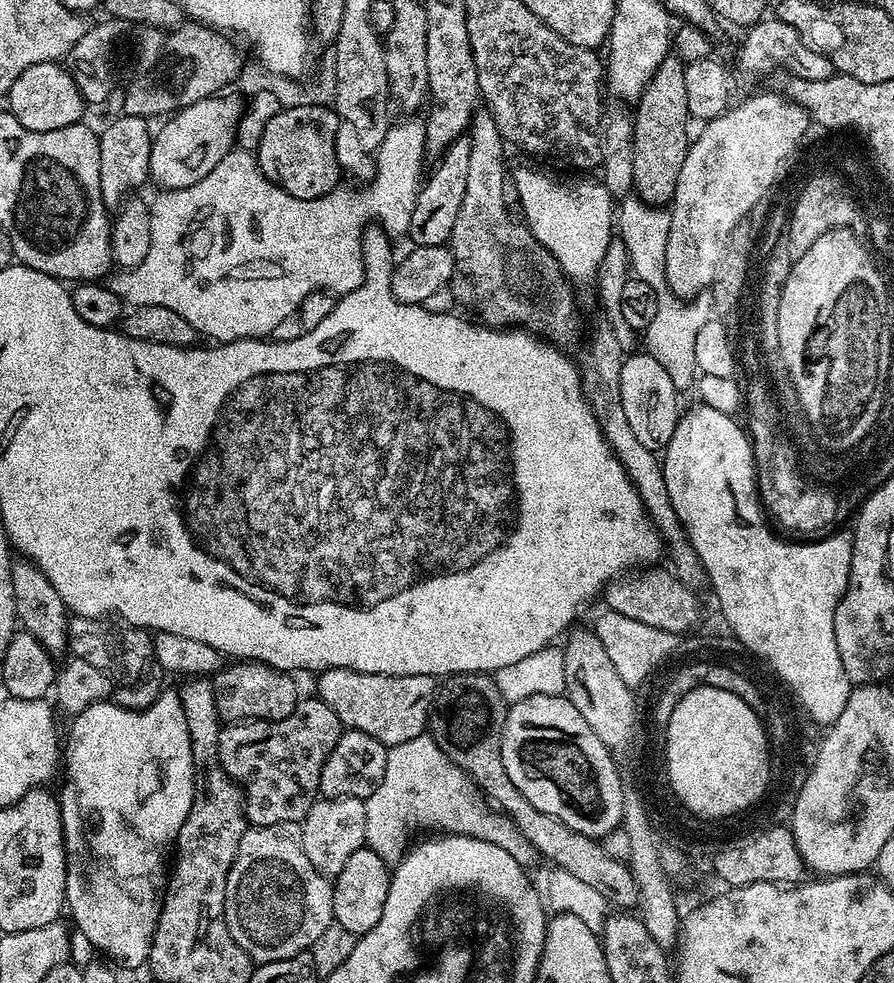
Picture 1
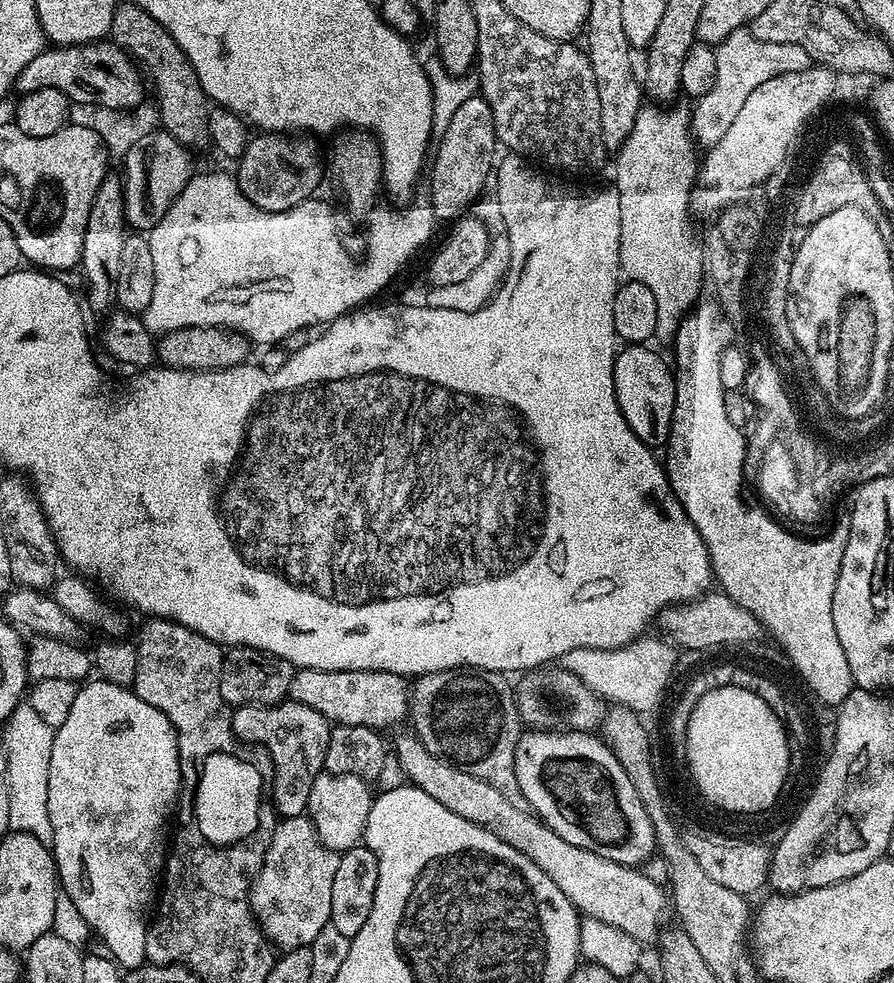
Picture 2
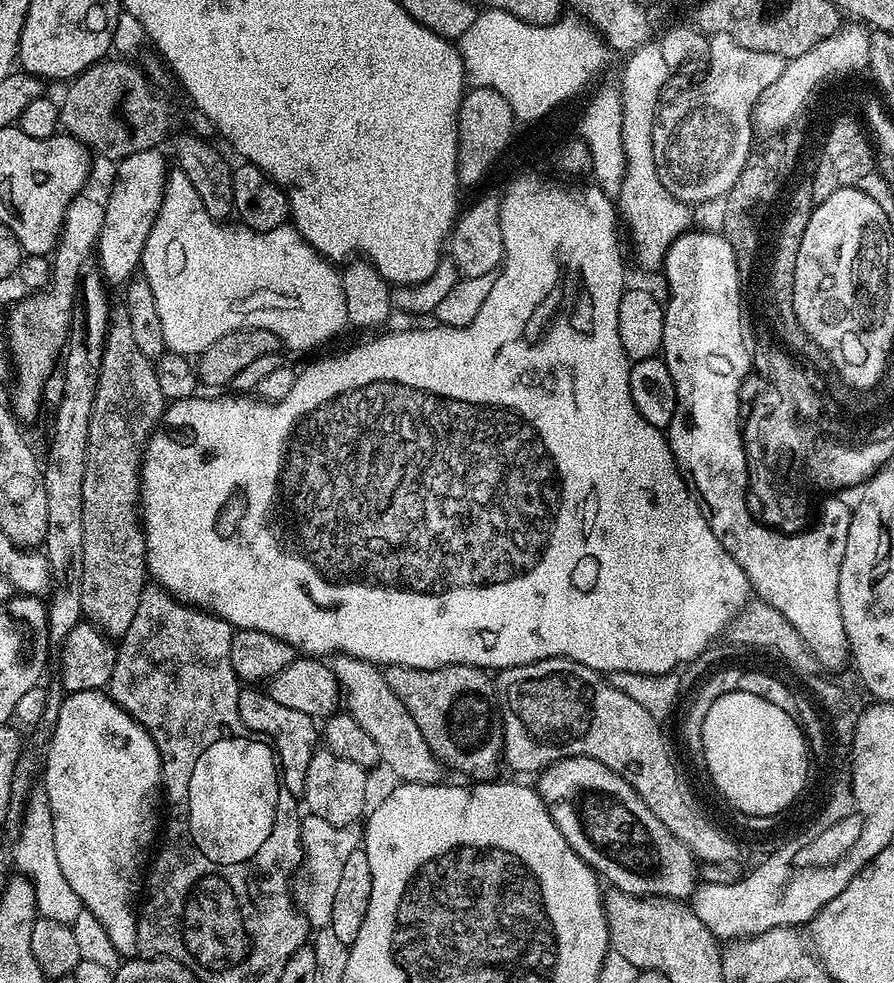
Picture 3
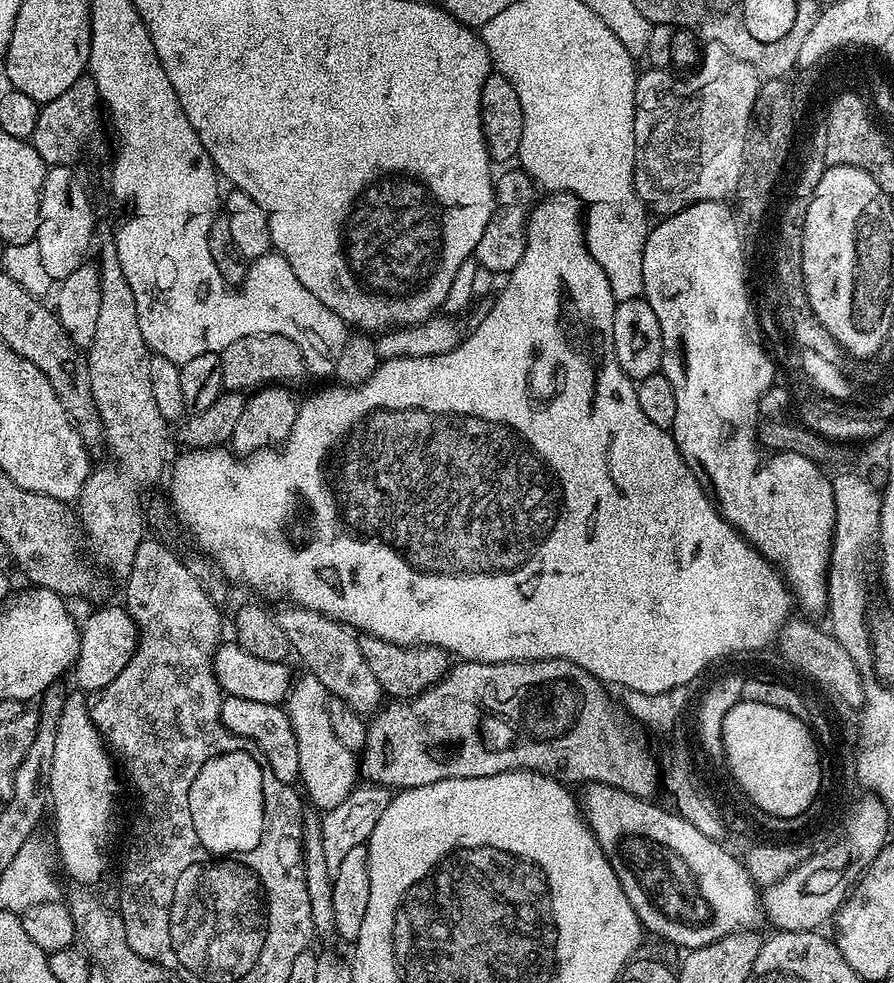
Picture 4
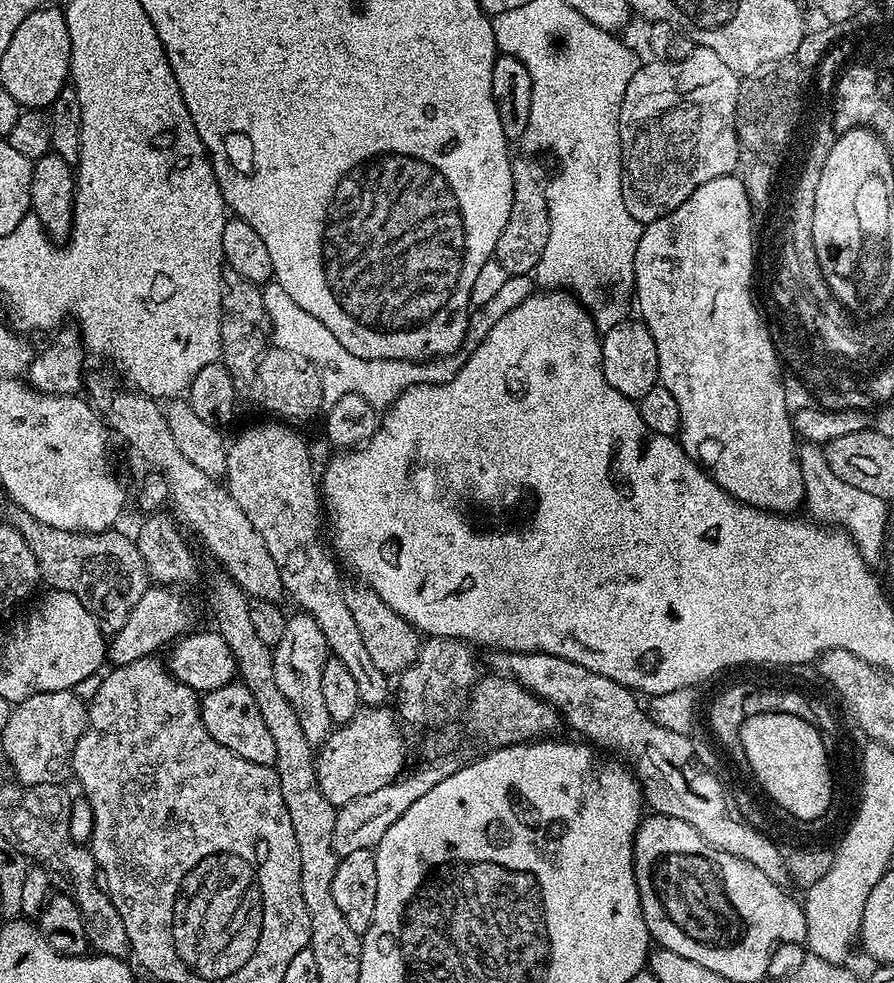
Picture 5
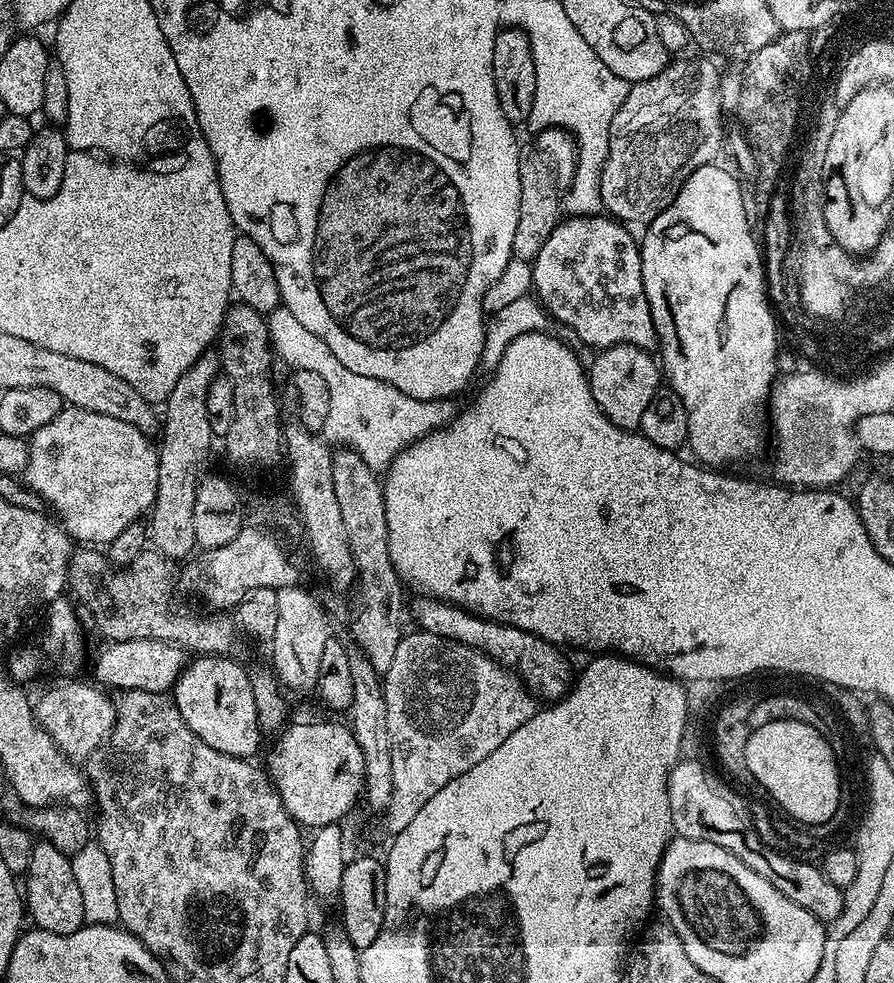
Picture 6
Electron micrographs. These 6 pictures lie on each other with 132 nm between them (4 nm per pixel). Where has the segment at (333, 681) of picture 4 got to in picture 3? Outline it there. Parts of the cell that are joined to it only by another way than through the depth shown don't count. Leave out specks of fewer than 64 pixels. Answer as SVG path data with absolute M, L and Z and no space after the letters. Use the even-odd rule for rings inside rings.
M343 654L333 655L330 667L340 684L343 707L377 744L380 764L388 767L397 776L397 781L406 784L441 783L445 779L445 769L430 746L426 746L426 738L422 738L422 730L418 730L418 725L414 723L414 718L410 718L406 706L398 702L398 694L386 686L383 671L369 660L359 660Z

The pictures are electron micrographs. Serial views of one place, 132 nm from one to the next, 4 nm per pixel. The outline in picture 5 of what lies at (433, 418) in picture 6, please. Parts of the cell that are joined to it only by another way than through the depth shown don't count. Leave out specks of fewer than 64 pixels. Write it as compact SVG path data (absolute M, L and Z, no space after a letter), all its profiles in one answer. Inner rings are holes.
M279 290L264 292L264 305L270 325L270 340L275 347L282 350L290 350L290 354L298 354L306 358L316 369L320 371L322 378L322 390L324 391L324 403L331 406L338 402L346 394L353 392L366 402L371 404L373 409L384 410L388 405L395 402L402 393L413 384L435 384L436 364L432 362L413 362L411 360L367 360L358 358L314 318L314 314L306 314L290 294Z

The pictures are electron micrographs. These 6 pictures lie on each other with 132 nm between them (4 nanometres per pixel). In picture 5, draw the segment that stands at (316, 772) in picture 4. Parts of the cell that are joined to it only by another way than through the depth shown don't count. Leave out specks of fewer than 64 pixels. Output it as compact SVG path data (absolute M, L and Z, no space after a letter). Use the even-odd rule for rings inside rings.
M297 611L288 616L286 630L282 638L274 645L274 682L286 694L286 702L298 714L298 726L310 742L323 742L334 731L330 713L326 711L326 702L322 699L322 666L330 659L328 643L318 630L318 622L306 612Z

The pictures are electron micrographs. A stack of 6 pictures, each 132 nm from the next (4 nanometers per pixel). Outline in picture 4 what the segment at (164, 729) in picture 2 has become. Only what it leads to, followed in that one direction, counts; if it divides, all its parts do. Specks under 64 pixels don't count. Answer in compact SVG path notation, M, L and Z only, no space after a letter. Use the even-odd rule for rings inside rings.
M68 694L65 698L57 724L48 790L50 816L56 819L54 848L59 863L63 871L65 868L76 879L77 885L92 886L108 864L108 843L112 840L112 823L116 820L116 795L120 792L120 784L116 781L117 765L113 753L94 726L86 700L84 704L85 697L80 696Z

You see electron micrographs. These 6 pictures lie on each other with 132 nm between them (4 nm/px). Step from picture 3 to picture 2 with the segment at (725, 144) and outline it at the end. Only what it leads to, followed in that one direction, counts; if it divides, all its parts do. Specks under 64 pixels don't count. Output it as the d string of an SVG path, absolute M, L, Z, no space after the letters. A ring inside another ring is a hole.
M747 27L734 30L716 49L716 81L706 94L702 94L691 105L691 134L697 145L716 146L720 144L722 134L730 130L730 122L738 118L738 110L750 98L753 90L758 90L762 82L770 78L778 78L778 74L797 72L810 67L810 58L802 46L794 46L790 42L762 42Z

